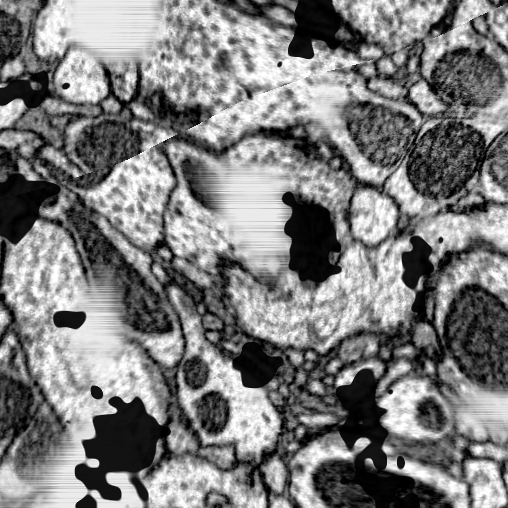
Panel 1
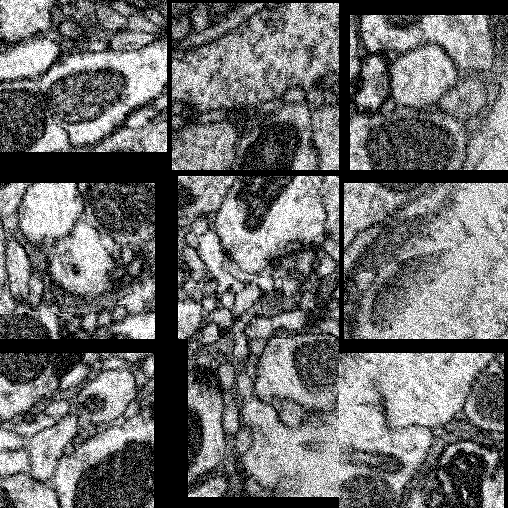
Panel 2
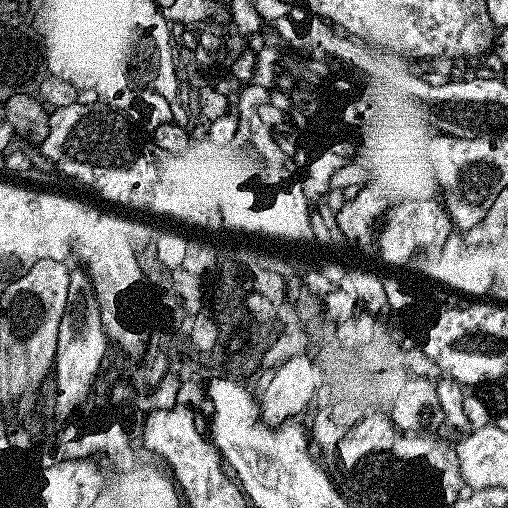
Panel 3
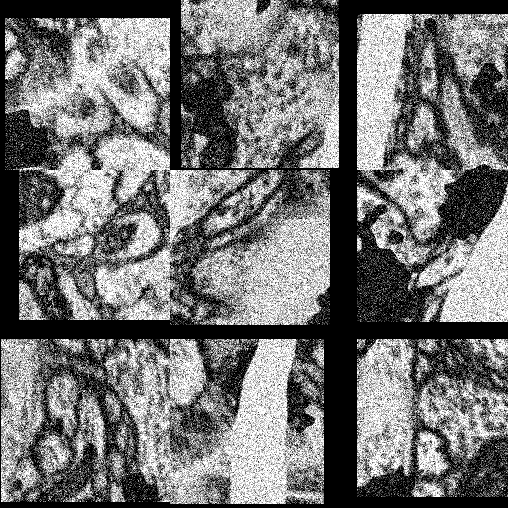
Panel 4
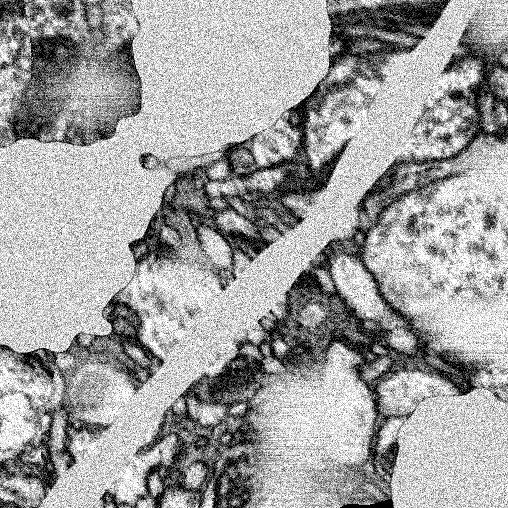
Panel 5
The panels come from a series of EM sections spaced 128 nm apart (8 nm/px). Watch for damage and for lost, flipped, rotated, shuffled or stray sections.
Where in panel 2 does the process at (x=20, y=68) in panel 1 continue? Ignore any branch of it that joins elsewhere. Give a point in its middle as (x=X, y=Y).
(x=412, y=278)

